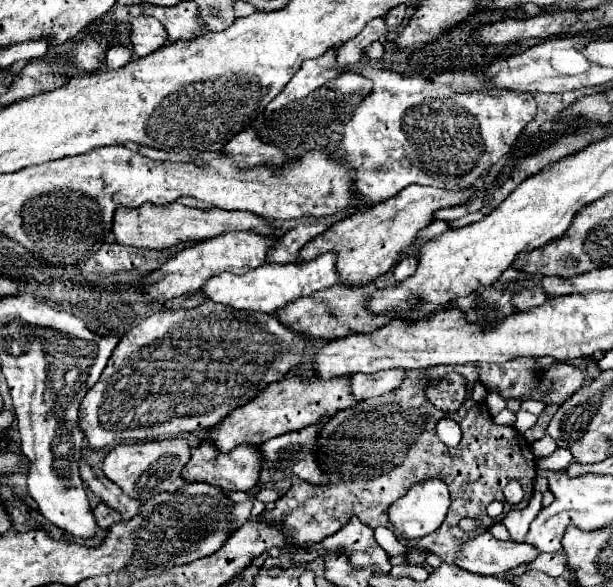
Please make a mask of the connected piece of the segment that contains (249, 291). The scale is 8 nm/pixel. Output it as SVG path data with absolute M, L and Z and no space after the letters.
M327 252L327 254L321 254L315 260L303 262L303 264L263 264L245 274L221 272L221 274L209 278L201 286L201 292L205 298L209 298L217 304L223 304L223 306L231 306L235 310L273 314L277 308L283 308L285 304L289 304L301 296L309 296L321 288L329 288L337 282L339 282L339 274L335 272L335 254Z

